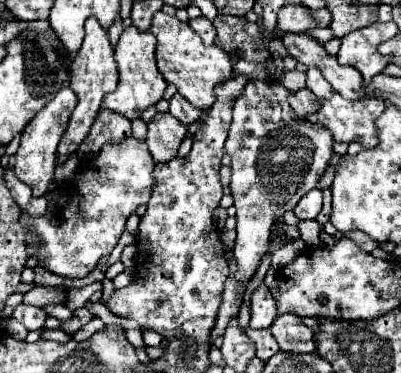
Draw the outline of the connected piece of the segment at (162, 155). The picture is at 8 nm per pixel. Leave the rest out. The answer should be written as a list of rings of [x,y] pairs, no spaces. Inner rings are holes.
[[[158,113],[148,123],[148,149],[156,163],[164,163],[176,157],[180,143],[188,137],[188,125],[178,121],[170,113]]]

